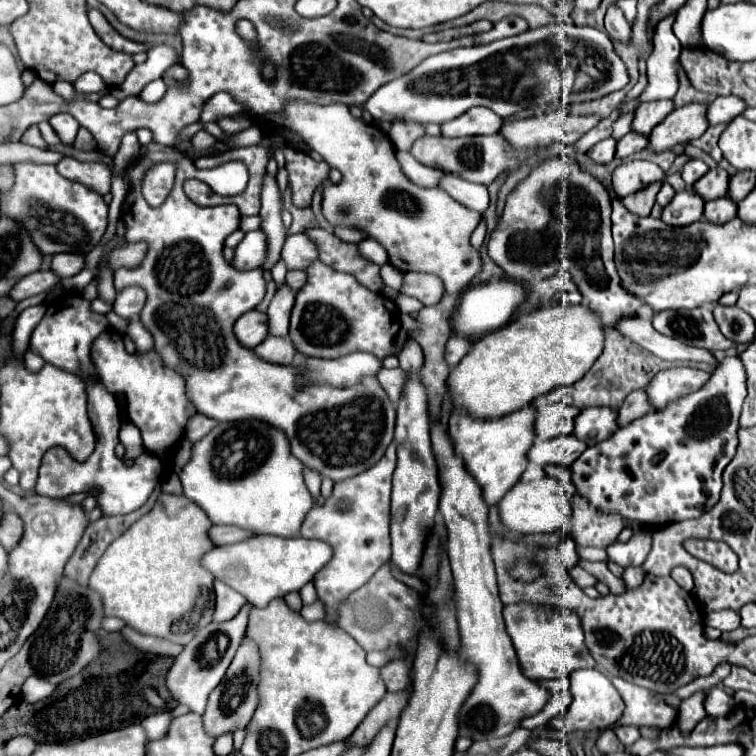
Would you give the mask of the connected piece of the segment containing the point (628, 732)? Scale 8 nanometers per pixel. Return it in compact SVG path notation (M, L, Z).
M619 726L619 728L615 728L615 734L617 734L617 738L623 746L631 746L641 736L641 728L637 728L637 726Z

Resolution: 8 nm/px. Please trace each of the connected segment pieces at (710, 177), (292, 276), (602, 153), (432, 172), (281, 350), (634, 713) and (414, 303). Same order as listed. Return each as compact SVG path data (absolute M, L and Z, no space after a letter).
M721 166L711 168L701 180L697 180L693 190L701 192L701 196L705 196L705 200L715 200L717 196L725 196L727 190L729 190L727 170L721 168Z
M291 270L291 272L287 272L287 282L291 284L293 290L301 290L303 284L307 282L307 272L305 270Z
M607 138L607 140L601 140L597 142L595 148L589 150L589 156L595 160L595 162L601 162L601 164L607 164L615 158L615 146L617 146L617 140L615 138Z
M396 151L395 155L397 160L399 160L399 164L401 164L403 174L413 184L417 184L421 188L433 188L433 186L437 186L437 180L443 176L441 170L435 170L435 168L419 164L415 158L411 157L410 153Z
M267 336L257 348L255 352L263 358L263 360L269 360L269 362L275 362L275 364L293 364L295 360L295 346L289 338L281 338L281 336Z
M613 678L613 686L617 692L621 692L621 698L625 700L625 714L619 720L619 724L651 724L651 726L669 726L677 718L677 710L667 706L657 696L651 696L649 690L629 684L621 678Z
M399 294L399 296L395 298L395 304L397 304L399 310L405 312L405 314L417 314L417 312L423 308L423 304L421 304L419 300L415 300L415 298L411 298L411 296L403 296L403 294Z

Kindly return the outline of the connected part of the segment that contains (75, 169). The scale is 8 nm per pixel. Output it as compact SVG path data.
M65 157L56 169L63 177L93 188L99 194L111 190L111 170L105 162L81 162L73 157Z

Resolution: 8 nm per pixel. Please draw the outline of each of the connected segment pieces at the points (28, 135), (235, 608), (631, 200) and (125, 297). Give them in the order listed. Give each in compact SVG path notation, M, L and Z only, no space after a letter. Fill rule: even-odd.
M37 125L31 126L24 132L21 138L21 142L29 144L31 146L35 146L37 148L41 148L43 150L47 150L48 148L48 145L44 141Z
M215 580L215 594L217 594L217 608L213 614L215 622L231 620L231 616L235 616L239 612L239 608L247 602L239 592L229 588L221 580Z
M663 180L653 182L653 184L649 184L649 186L633 192L633 194L625 196L625 198L623 198L625 208L637 212L639 216L649 216L653 204L655 204L655 196L657 196L657 192L661 190L661 184L663 184Z
M127 286L123 290L117 292L117 300L115 300L115 312L123 318L133 318L137 316L143 306L145 306L145 300L147 300L147 294L143 288L137 288L137 286Z

